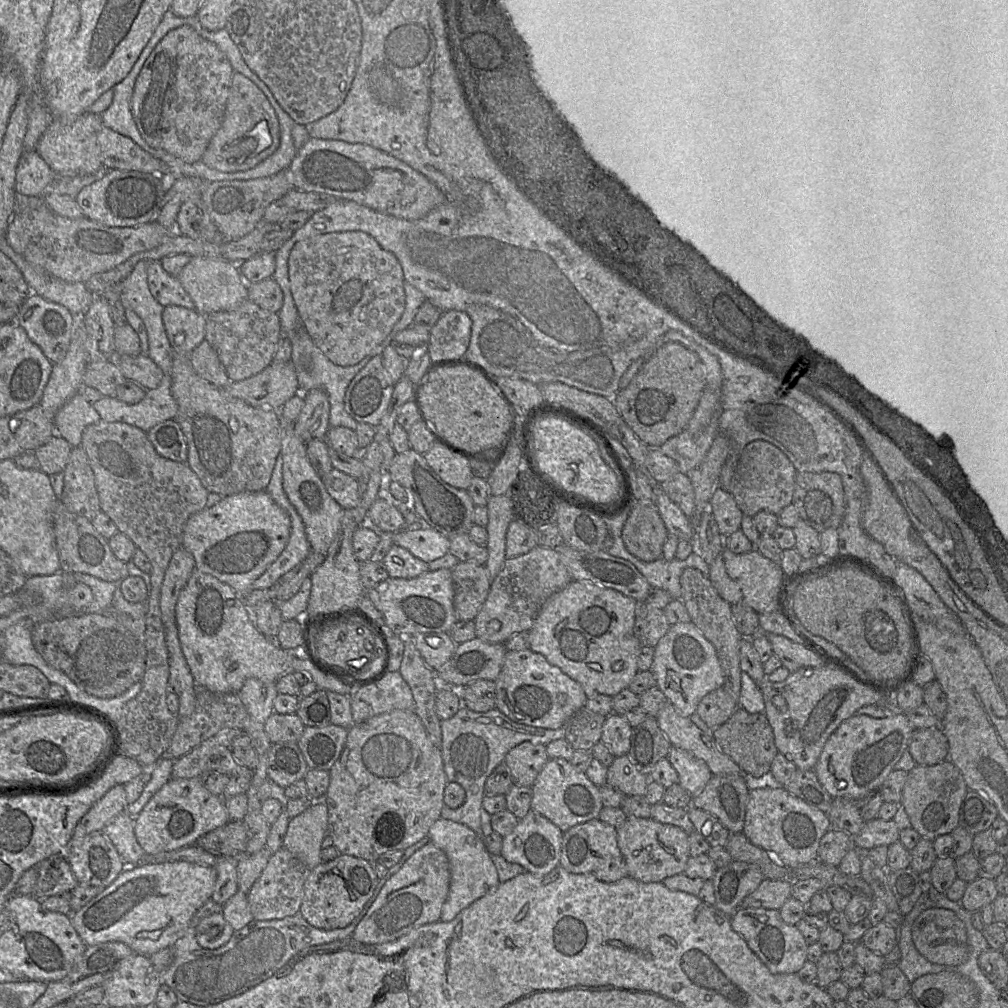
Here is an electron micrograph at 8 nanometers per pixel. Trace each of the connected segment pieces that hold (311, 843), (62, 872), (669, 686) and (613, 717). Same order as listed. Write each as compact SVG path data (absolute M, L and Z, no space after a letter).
M323 799L315 800L304 812L290 819L283 847L312 870L322 862L322 841L327 834L328 808Z
M64 854L48 857L32 867L37 868L37 880L32 890L32 896L37 899L71 891L78 885Z
M691 621L669 627L667 633L655 646L651 671L656 678L657 687L678 713L683 717L689 717L706 735L712 736L714 729L707 726L696 710L705 695L723 687L723 671L714 646Z
M612 713L603 724L600 742L604 743L615 755L627 755L630 748L632 727L624 715Z

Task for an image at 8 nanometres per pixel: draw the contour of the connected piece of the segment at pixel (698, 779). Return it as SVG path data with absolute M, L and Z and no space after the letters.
M672 746L667 759L677 771L678 783L692 796L699 793L713 775L703 760L683 749Z

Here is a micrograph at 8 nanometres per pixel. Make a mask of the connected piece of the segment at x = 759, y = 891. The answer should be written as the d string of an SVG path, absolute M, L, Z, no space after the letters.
M763 879L759 886L742 902L740 908L764 908L780 910L792 897L790 880Z

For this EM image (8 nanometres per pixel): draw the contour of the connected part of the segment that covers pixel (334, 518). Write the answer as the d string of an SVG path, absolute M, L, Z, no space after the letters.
M284 424L281 455L283 456L283 489L304 523L311 550L327 554L338 533L344 509L328 493L322 478L307 457L306 442L294 433L291 424Z

